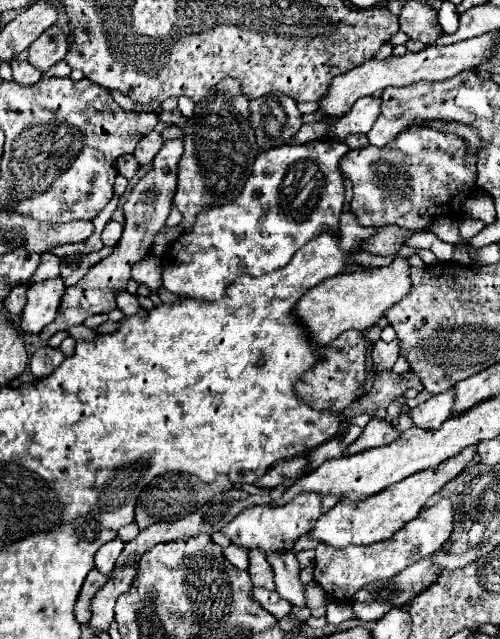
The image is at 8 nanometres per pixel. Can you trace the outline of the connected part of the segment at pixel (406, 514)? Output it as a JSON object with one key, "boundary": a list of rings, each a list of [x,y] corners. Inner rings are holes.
{"boundary":[[[475,446],[465,448],[461,454],[445,460],[437,468],[429,468],[429,470],[411,474],[411,476],[403,478],[401,482],[395,482],[389,488],[385,488],[385,490],[381,490],[381,492],[377,492],[373,496],[367,496],[367,498],[363,498],[359,502],[343,498],[329,512],[325,512],[325,514],[319,516],[319,520],[315,522],[315,526],[311,528],[309,534],[315,540],[325,542],[325,544],[329,544],[333,548],[347,548],[351,544],[375,544],[375,542],[387,540],[405,522],[413,520],[419,514],[419,510],[425,506],[425,502],[429,500],[429,496],[433,496],[435,492],[439,492],[445,482],[449,482],[451,478],[455,478],[465,468],[465,464],[473,458],[475,452],[477,452]]]}

